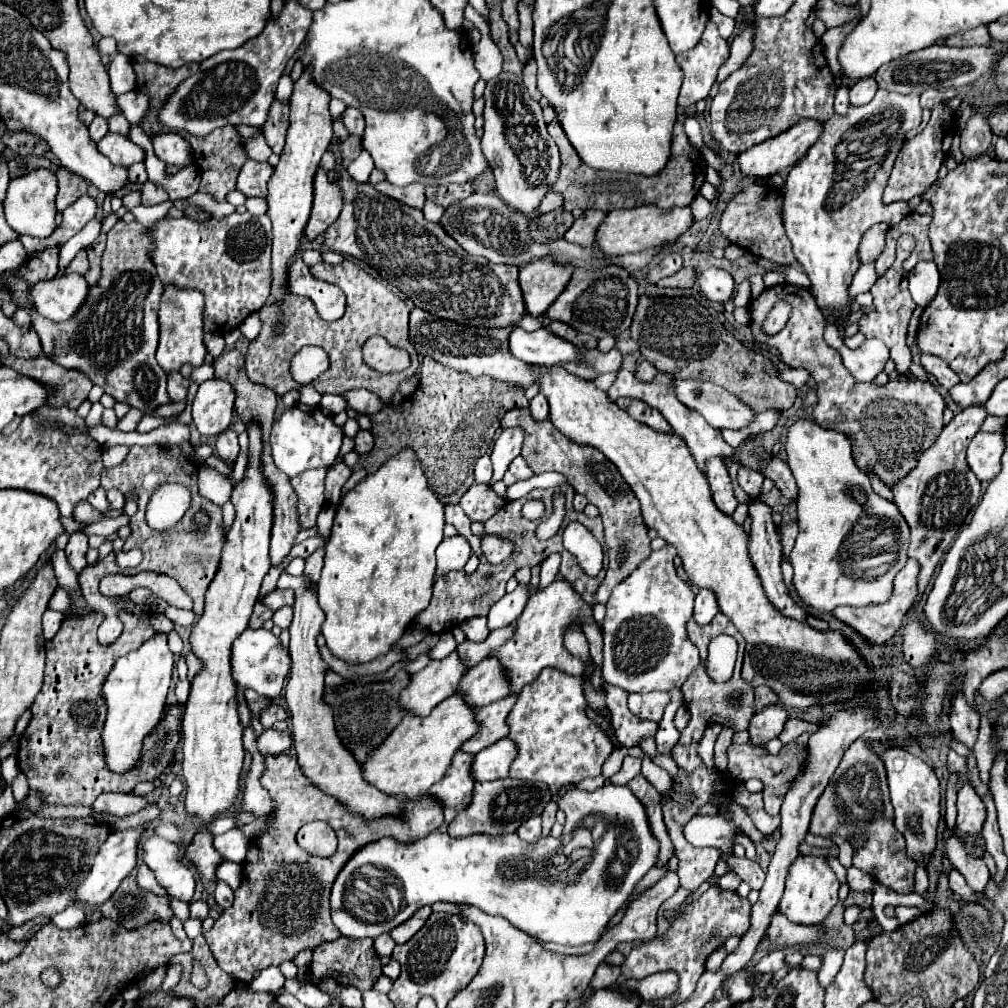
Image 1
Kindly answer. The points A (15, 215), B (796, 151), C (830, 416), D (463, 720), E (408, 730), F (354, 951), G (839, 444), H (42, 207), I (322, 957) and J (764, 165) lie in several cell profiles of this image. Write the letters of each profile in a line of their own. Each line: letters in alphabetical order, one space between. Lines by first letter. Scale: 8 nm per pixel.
A H
B J
C
D E
F I
G

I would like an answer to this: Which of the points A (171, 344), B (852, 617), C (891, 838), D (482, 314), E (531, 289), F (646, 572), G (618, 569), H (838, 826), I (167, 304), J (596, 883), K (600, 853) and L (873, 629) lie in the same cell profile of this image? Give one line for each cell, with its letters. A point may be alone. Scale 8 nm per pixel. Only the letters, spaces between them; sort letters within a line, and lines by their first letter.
A I
B L
C H
D
E
F
G
J K

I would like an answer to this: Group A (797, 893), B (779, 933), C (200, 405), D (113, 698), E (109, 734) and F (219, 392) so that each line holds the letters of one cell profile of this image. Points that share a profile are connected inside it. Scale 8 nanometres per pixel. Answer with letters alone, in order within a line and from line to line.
A
B
C F
D E

